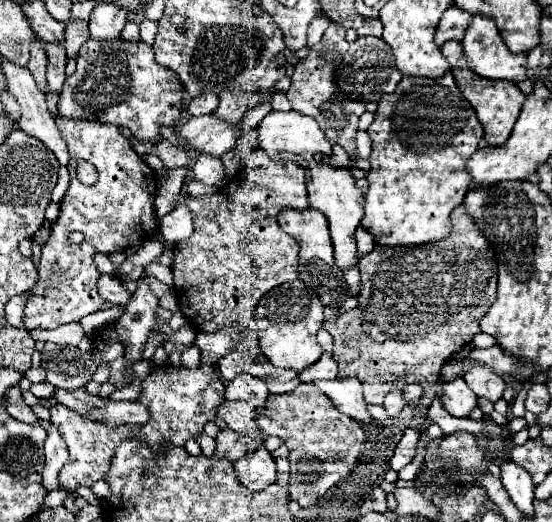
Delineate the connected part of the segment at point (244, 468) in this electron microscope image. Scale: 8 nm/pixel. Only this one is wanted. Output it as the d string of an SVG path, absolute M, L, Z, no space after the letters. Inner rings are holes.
M265 446L249 450L239 460L235 460L235 472L241 484L249 490L265 490L275 482L275 462Z

